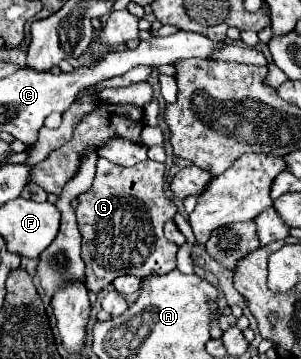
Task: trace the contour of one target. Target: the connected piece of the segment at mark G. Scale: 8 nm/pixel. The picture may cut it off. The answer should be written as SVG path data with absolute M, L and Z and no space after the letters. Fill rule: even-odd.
M103 157L97 159L93 187L77 197L77 223L83 235L81 257L85 261L85 287L89 291L99 293L123 273L147 277L175 269L179 247L163 235L163 225L175 217L177 205L165 197L163 175L165 165L151 159L129 169Z

